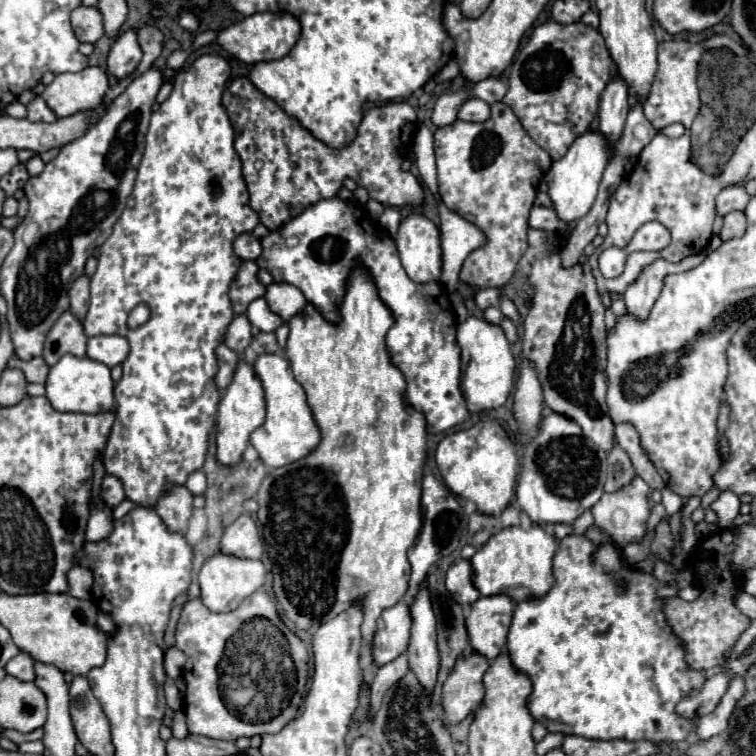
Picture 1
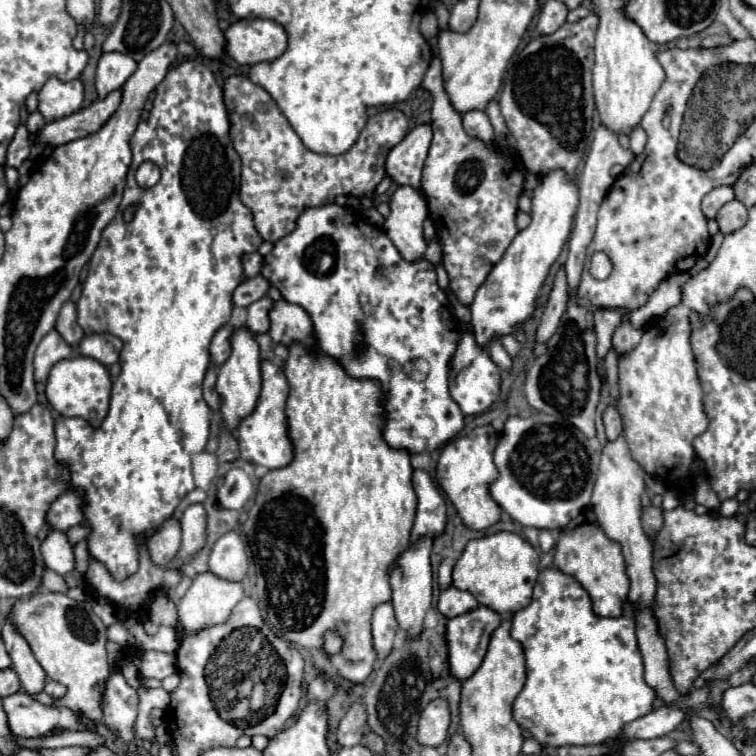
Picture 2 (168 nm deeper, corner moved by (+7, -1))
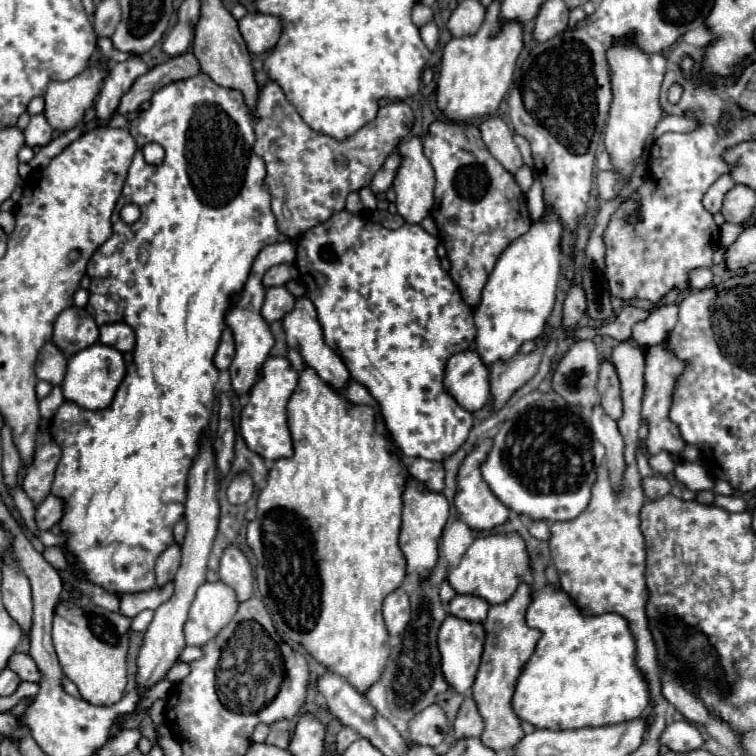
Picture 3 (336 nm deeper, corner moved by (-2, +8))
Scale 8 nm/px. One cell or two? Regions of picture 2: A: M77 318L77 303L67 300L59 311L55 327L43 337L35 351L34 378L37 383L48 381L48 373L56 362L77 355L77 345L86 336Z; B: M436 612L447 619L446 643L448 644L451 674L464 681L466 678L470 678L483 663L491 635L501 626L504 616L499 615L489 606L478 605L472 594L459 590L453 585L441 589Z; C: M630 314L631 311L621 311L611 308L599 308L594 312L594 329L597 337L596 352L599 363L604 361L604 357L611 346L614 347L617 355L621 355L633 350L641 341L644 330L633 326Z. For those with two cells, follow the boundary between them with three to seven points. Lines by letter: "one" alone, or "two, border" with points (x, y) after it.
A: two, border (55, 327), (54, 329), (74, 350)
B: two, border (478, 605), (462, 613), (447, 619)
C: two, border (622, 311), (620, 322), (614, 328), (611, 337), (612, 345)

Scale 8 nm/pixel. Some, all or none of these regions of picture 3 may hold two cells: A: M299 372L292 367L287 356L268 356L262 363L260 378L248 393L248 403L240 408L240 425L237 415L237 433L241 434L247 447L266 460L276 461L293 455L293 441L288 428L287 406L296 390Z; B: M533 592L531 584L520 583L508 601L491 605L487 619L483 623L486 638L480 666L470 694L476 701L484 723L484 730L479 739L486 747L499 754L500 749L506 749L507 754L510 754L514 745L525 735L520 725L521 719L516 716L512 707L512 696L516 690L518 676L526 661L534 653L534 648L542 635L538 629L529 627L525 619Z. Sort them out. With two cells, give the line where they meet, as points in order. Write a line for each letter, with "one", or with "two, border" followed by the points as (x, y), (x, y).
A: one
B: one

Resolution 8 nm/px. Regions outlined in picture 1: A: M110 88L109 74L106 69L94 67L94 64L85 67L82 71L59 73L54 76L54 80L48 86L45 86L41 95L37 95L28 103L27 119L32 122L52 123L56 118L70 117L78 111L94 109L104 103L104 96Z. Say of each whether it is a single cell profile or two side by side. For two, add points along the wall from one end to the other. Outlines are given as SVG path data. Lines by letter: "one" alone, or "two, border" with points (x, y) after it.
A: two, border (41, 95), (45, 104), (56, 117)

